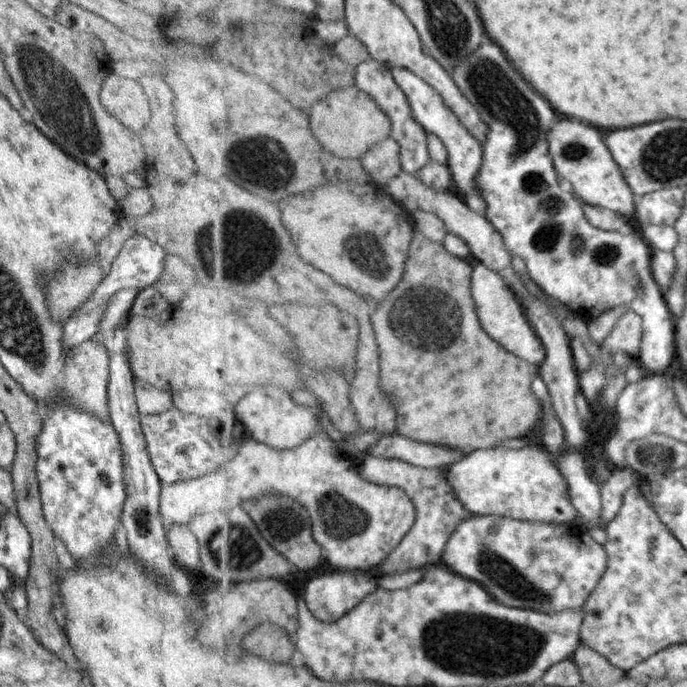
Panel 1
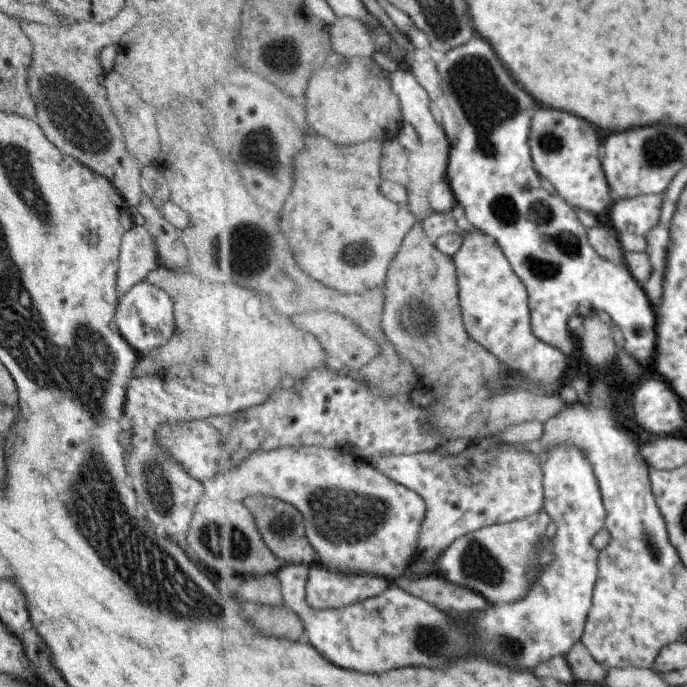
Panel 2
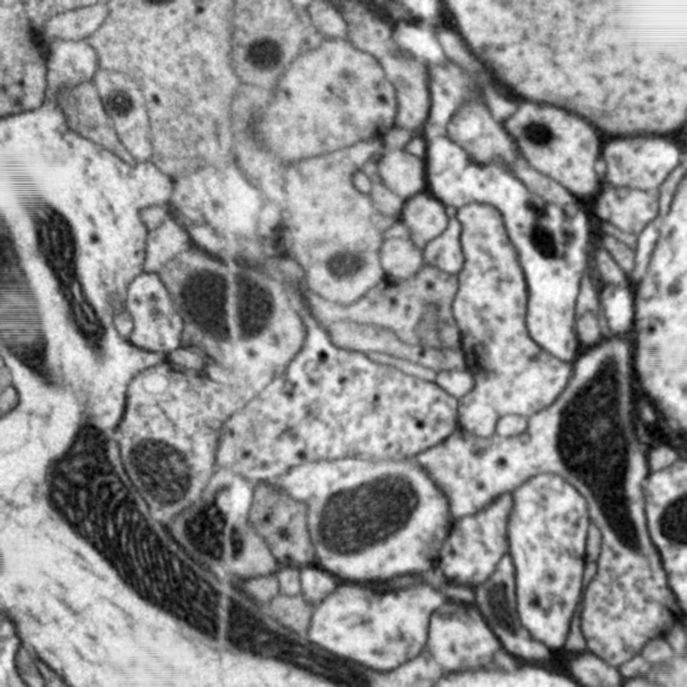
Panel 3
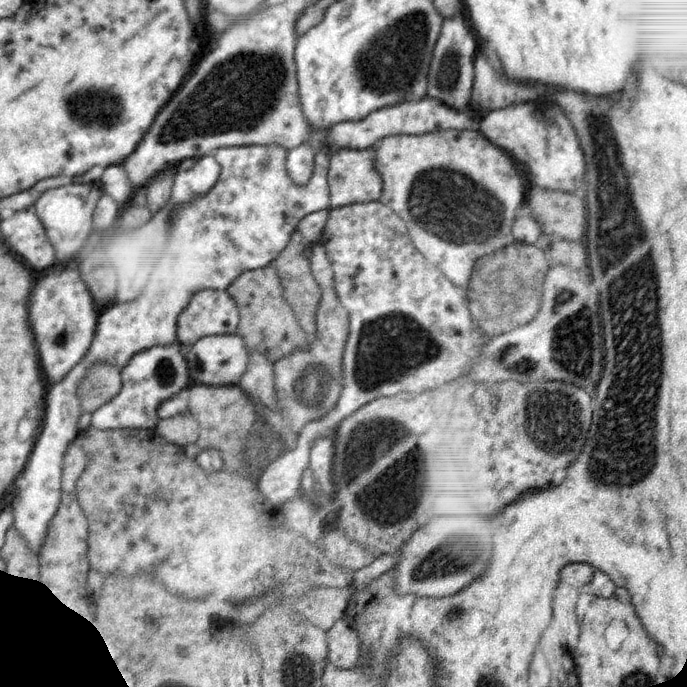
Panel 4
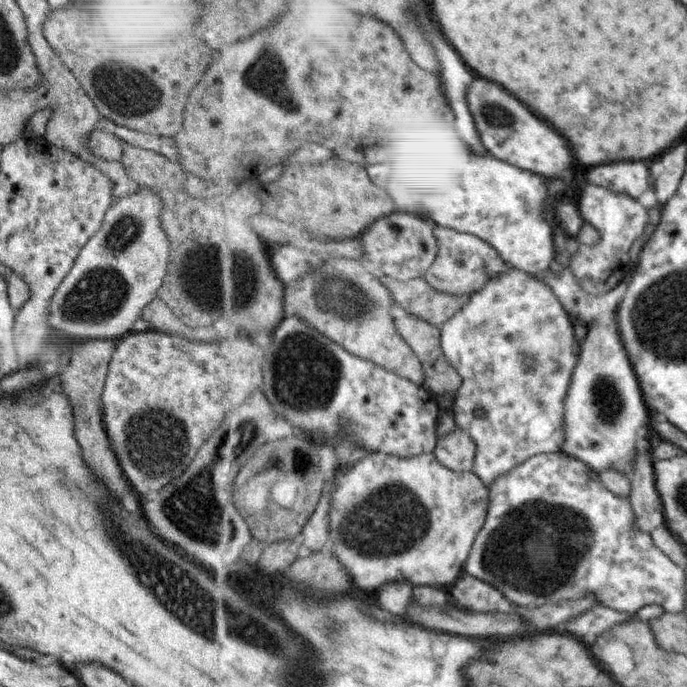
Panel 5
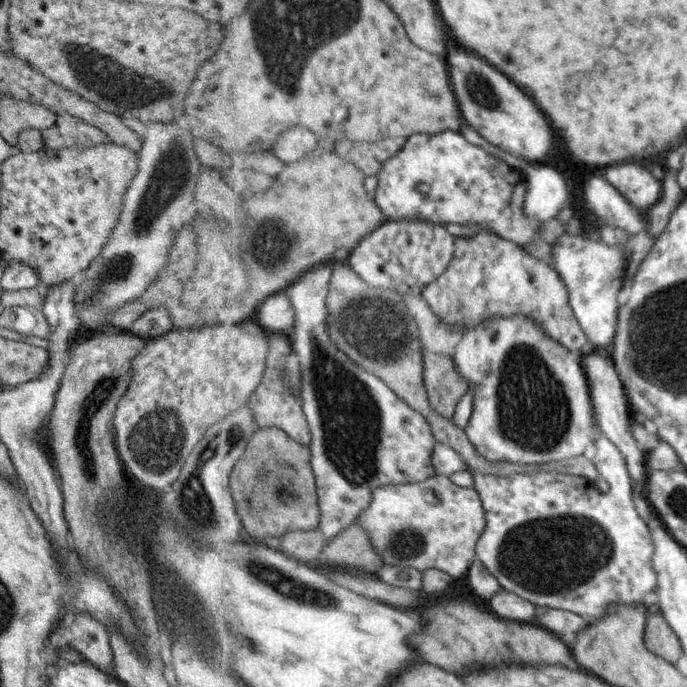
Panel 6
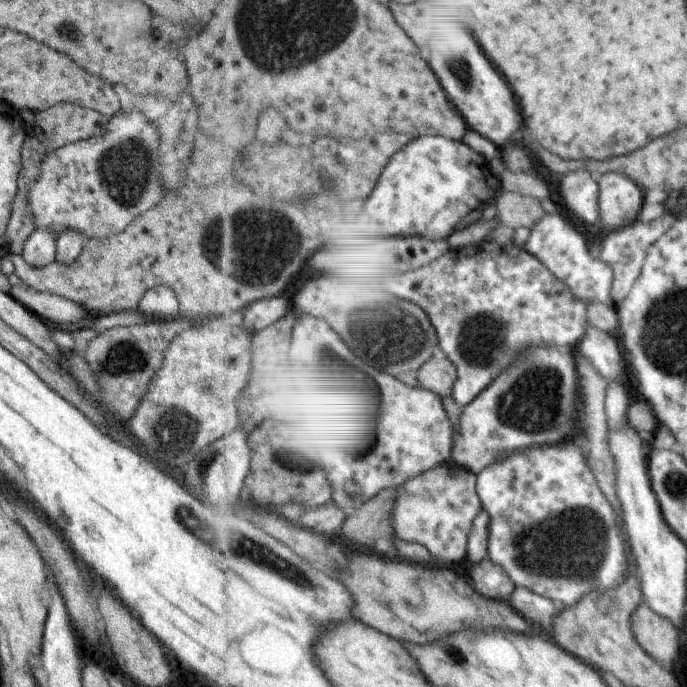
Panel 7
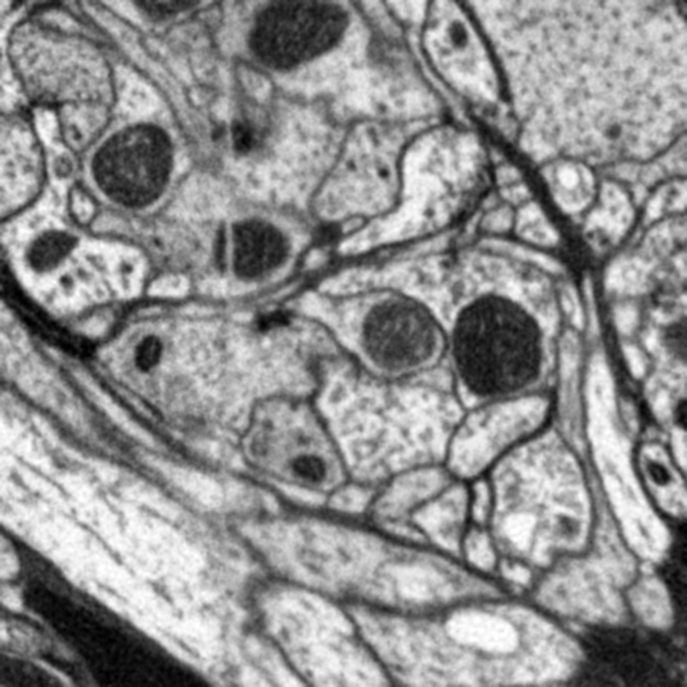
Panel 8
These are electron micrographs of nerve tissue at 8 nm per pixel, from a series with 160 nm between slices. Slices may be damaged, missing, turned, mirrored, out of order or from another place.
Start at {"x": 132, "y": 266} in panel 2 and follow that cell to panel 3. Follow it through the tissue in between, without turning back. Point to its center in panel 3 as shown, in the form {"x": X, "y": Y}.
{"x": 171, "y": 237}

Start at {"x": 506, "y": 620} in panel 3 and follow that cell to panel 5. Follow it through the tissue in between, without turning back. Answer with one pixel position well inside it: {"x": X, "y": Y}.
{"x": 471, "y": 591}

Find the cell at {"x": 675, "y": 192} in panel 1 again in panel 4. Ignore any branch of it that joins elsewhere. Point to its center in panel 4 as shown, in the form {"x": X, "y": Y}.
{"x": 65, "y": 211}

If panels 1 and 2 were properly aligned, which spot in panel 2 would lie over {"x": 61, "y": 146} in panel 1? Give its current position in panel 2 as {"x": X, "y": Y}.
{"x": 61, "y": 144}

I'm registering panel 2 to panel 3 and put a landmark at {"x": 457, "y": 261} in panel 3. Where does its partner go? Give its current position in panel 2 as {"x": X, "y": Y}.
{"x": 455, "y": 264}

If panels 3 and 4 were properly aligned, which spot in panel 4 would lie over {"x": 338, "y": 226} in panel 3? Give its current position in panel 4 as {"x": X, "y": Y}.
{"x": 254, "y": 425}

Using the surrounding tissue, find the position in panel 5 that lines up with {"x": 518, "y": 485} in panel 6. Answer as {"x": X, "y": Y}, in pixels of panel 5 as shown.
{"x": 516, "y": 467}

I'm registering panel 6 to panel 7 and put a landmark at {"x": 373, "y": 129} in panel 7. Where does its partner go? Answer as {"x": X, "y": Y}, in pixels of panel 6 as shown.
{"x": 375, "y": 124}

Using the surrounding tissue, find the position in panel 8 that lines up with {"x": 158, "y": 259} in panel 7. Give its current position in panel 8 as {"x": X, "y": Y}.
{"x": 159, "y": 260}

